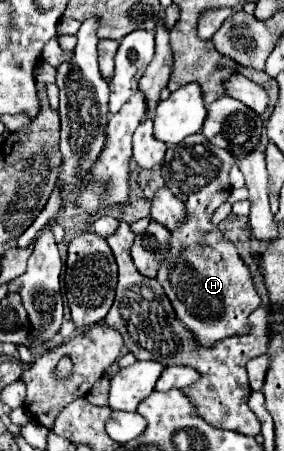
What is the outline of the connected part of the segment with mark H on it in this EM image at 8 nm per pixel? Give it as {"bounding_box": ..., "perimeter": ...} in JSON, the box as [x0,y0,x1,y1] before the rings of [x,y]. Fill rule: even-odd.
{"bounding_box":[156,132,262,348],"perimeter":[[[200,132],[188,136],[184,144],[170,144],[162,162],[162,178],[186,204],[188,222],[172,232],[170,250],[156,278],[170,298],[176,318],[192,332],[202,348],[212,348],[216,342],[234,334],[248,334],[252,330],[248,316],[262,302],[250,268],[238,254],[236,244],[224,240],[224,234],[210,218],[230,196],[228,170],[232,164],[232,154],[210,144]]]}

